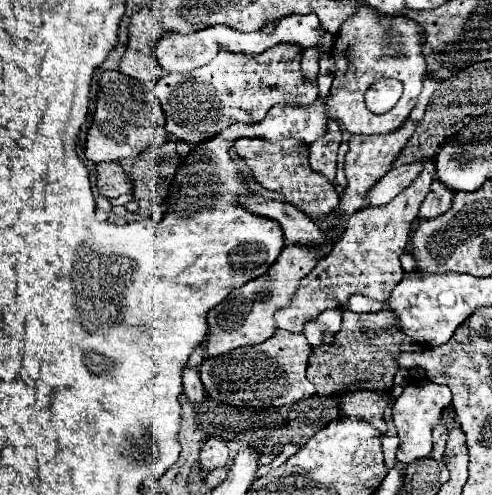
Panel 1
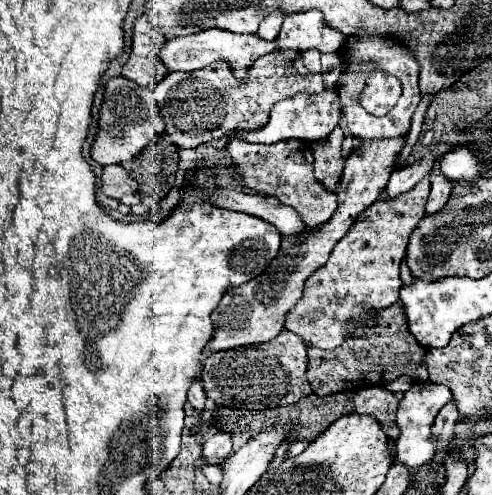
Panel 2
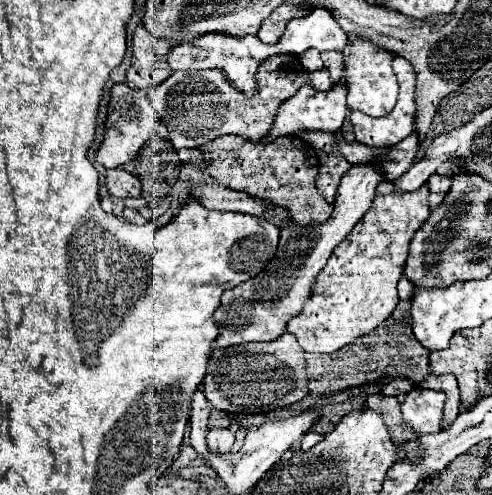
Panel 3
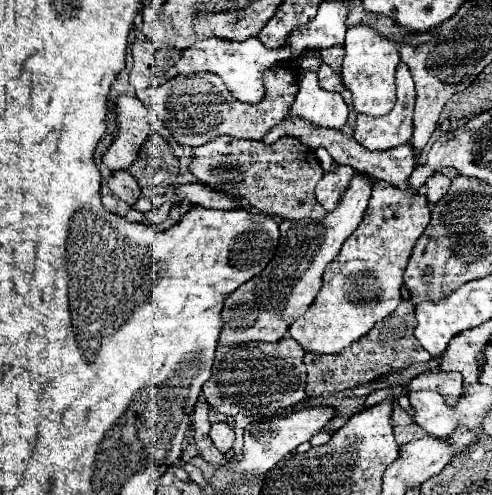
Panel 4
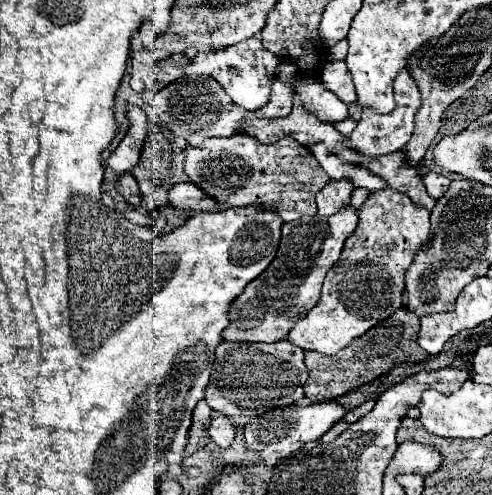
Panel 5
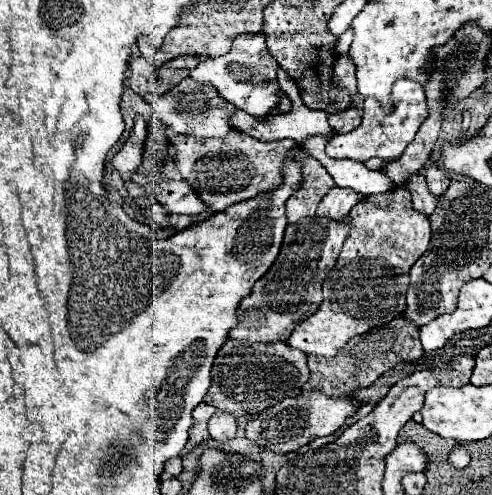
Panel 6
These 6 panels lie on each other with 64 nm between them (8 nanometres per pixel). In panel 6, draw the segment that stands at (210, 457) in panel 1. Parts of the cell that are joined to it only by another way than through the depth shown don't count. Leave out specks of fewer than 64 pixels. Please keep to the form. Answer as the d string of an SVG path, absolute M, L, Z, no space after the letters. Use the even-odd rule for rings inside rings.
M216 412L208 420L208 432L220 444L230 442L234 438L234 434L236 434L236 420L234 420L234 416L228 414L228 412Z

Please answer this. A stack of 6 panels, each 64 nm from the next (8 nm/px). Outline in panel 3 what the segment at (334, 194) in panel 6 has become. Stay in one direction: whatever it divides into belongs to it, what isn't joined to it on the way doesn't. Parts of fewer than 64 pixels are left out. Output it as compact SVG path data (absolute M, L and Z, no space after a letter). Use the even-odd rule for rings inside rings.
M334 144L332 152L328 152L326 160L320 162L318 166L318 180L316 180L316 186L318 186L318 192L328 200L328 202L334 202L334 194L336 194L336 188L338 188L338 182L340 178L348 172L350 164L348 160L344 160Z

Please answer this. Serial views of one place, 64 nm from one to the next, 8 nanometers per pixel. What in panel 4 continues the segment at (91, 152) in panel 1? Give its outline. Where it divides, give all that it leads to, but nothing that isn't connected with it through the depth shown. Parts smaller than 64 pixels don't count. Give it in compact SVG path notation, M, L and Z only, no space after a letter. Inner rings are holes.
M130 94L116 98L118 132L102 156L102 162L112 170L126 170L138 156L140 146L152 134L146 106Z

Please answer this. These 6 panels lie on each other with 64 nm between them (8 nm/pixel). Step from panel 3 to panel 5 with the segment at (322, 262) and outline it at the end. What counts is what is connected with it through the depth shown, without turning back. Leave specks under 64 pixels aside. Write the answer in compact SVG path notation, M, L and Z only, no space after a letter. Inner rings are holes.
M366 188L352 190L352 204L344 212L326 218L326 226L304 226L304 218L296 222L286 222L282 226L282 240L272 264L252 280L244 292L230 304L228 318L230 324L222 332L222 340L228 342L278 342L288 336L292 326L316 306L320 298L320 288L330 266L340 258L346 238L356 230L358 210L368 198Z

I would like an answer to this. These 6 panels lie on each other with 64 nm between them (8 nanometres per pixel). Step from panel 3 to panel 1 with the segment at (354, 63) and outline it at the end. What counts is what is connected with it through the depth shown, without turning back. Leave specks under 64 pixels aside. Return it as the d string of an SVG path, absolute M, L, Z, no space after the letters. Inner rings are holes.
M378 80L366 92L366 106L376 114L388 112L398 102L400 94L402 94L400 82L396 82L396 80Z

